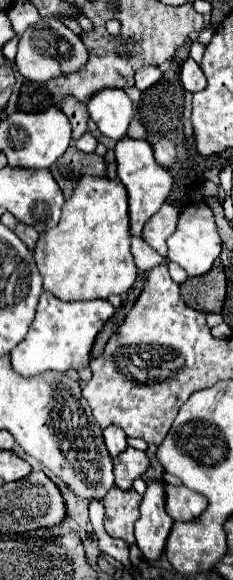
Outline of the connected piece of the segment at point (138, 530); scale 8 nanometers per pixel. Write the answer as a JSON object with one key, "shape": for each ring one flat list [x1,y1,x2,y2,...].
{"shape":[[159,479,147,485,141,501,141,519,135,523,135,539,143,557,157,561,165,549,173,519,165,513,163,481]]}

